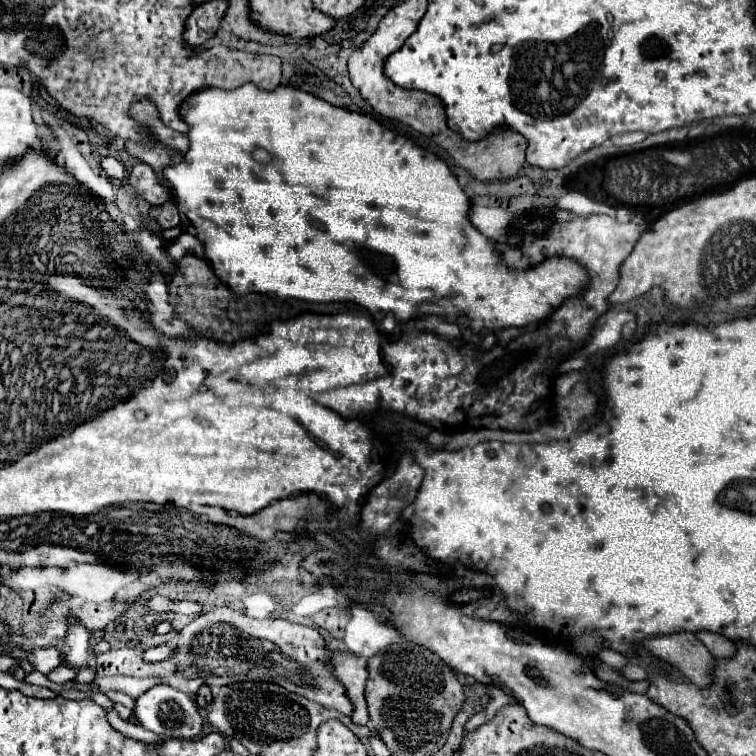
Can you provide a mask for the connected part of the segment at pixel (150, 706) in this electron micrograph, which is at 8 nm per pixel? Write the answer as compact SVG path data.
M167 685L154 686L147 693L144 693L142 698L138 698L134 714L138 716L140 724L146 730L150 730L150 732L154 732L154 734L158 734L162 738L186 738L186 740L192 740L192 738L202 734L202 726L204 726L204 720L200 716L200 708L192 700L192 696L188 696L188 694Z

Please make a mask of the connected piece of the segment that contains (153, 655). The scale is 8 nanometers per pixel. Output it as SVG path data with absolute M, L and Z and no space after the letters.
M162 644L158 647L147 649L144 652L144 656L146 656L146 660L165 660L172 656L174 652L174 649L166 644Z

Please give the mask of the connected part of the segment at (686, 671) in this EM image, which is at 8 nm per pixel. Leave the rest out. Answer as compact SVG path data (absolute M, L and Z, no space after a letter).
M678 632L670 636L656 636L644 640L644 648L654 656L676 666L692 684L708 688L714 680L716 660L708 648L690 632Z

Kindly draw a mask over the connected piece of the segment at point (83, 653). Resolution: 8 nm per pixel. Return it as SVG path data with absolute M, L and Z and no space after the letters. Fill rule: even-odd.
M72 620L68 634L64 638L64 658L66 664L76 670L80 670L86 664L96 668L96 660L88 650L88 630L78 620Z

